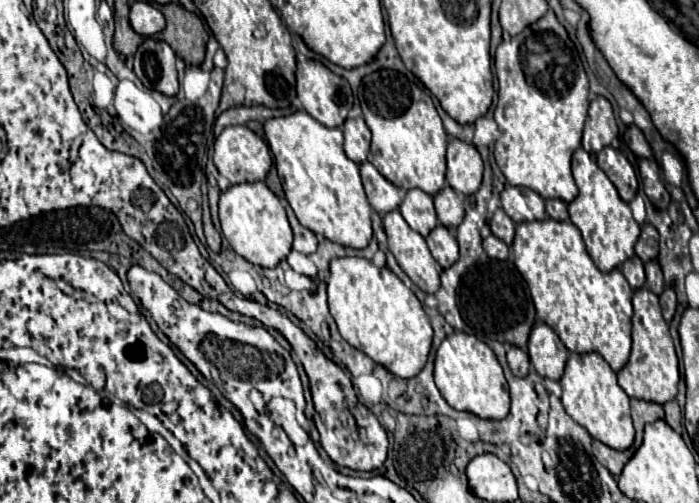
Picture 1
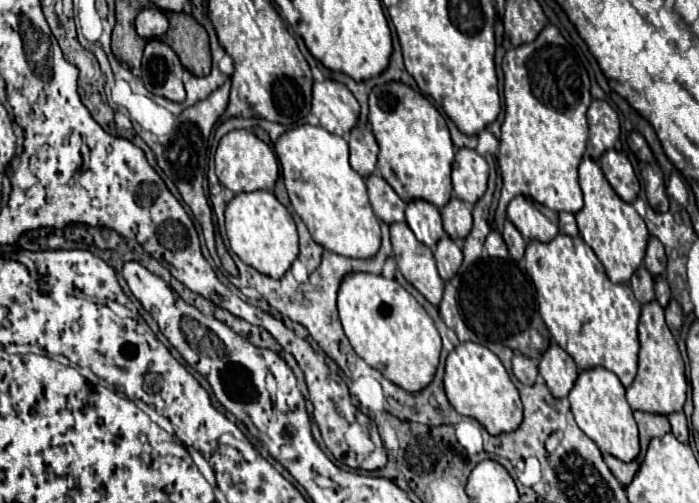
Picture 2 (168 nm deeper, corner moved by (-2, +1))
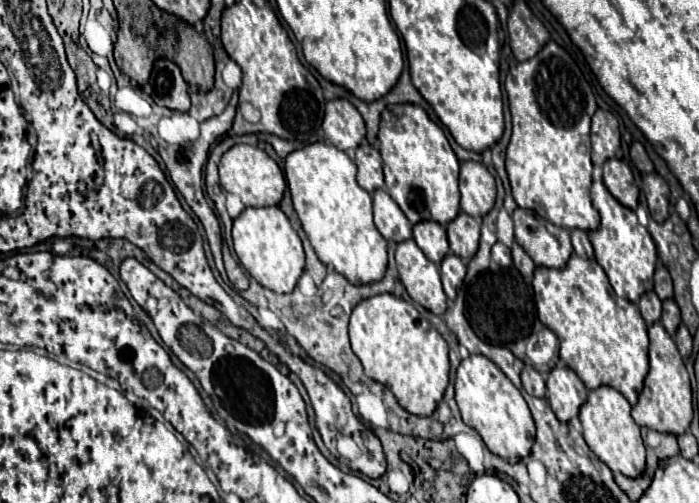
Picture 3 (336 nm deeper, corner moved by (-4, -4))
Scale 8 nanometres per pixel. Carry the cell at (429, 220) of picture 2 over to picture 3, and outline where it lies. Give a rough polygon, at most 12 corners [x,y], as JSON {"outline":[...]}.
{"outline":[[434,220],[414,224],[418,248],[436,264],[448,254],[446,228]]}

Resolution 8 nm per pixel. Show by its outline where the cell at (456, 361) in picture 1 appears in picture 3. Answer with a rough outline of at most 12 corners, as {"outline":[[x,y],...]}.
{"outline":[[486,356],[456,370],[454,398],[490,452],[534,444],[520,390]]}

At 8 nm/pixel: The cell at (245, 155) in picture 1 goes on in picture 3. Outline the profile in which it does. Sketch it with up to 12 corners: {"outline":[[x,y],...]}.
{"outline":[[258,146],[220,160],[220,184],[244,206],[274,206],[286,180]]}

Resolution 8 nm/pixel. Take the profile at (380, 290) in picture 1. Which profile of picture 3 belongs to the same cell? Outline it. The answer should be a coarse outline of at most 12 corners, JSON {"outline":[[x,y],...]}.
{"outline":[[394,294],[348,324],[366,376],[418,416],[448,386],[448,344]]}

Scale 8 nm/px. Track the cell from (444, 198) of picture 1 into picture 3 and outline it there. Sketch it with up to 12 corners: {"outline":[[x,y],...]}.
{"outline":[[466,212],[446,224],[450,252],[474,256],[480,224]]}

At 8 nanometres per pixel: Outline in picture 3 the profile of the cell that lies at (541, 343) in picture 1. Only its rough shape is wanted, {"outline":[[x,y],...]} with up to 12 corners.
{"outline":[[562,362],[550,370],[546,390],[560,422],[578,416],[588,388]]}

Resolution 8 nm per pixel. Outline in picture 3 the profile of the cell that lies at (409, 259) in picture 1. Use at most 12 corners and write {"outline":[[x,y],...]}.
{"outline":[[416,242],[396,246],[400,280],[412,300],[446,312],[438,266]]}

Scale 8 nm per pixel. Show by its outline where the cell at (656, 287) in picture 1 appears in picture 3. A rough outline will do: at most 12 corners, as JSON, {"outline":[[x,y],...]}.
{"outline":[[672,298],[662,302],[662,324],[674,336],[680,310]]}

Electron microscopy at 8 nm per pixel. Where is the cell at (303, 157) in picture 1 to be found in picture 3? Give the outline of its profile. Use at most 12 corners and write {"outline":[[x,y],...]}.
{"outline":[[330,142],[286,156],[318,258],[352,284],[386,272],[356,164]]}

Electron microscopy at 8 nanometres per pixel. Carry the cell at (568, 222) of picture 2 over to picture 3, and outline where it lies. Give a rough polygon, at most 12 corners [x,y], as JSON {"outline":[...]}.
{"outline":[[570,230],[574,252],[592,258],[592,246],[584,230]]}

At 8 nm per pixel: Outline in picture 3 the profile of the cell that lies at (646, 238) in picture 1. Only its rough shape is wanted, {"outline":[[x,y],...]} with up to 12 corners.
{"outline":[[664,264],[656,266],[654,292],[672,298],[672,280]]}

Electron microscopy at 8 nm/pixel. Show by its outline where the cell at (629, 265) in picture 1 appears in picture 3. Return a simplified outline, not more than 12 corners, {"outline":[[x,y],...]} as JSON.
{"outline":[[654,290],[640,296],[640,312],[646,324],[660,320],[662,302]]}

